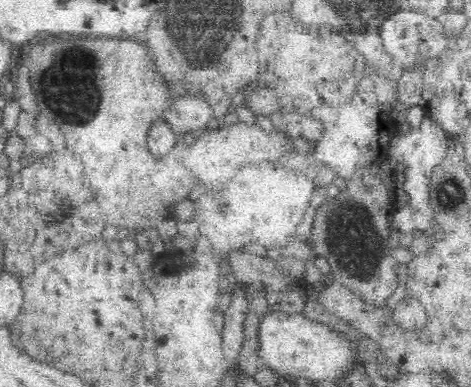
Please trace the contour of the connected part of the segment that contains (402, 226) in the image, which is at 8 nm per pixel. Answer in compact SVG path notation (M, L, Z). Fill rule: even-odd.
M424 118L424 122L414 122L413 126L407 132L404 132L404 136L398 140L400 148L396 148L394 140L390 142L392 160L398 160L400 165L404 167L404 180L402 180L403 201L400 206L395 206L398 210L394 210L392 223L395 225L395 229L404 235L406 240L411 237L412 233L416 234L416 231L422 232L430 228L436 213L439 211L432 210L428 182L430 182L430 176L432 176L434 164L441 163L442 156L445 158L448 154L446 152L448 148L455 148L452 144L448 146L444 134L446 132L438 123L432 122L430 118Z

